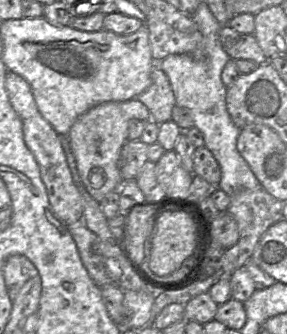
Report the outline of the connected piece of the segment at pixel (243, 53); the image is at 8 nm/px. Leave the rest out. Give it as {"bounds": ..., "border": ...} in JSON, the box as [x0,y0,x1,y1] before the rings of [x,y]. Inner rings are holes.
{"bounds":[220,25,269,65],"border":[[[223,25],[220,29],[220,42],[232,60],[252,60],[260,65],[269,61],[253,34],[241,34]]]}

